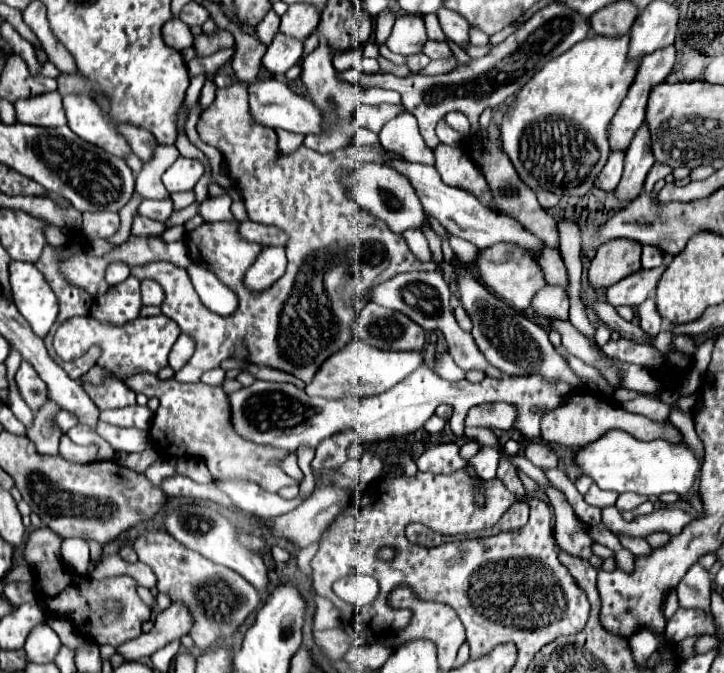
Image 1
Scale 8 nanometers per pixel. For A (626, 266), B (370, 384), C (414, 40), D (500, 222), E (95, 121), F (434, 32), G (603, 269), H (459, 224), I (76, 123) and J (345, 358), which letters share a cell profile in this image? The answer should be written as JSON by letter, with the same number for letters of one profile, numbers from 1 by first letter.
{"A":1,"B":2,"C":3,"D":4,"E":5,"F":6,"G":1,"H":4,"I":5,"J":2}

